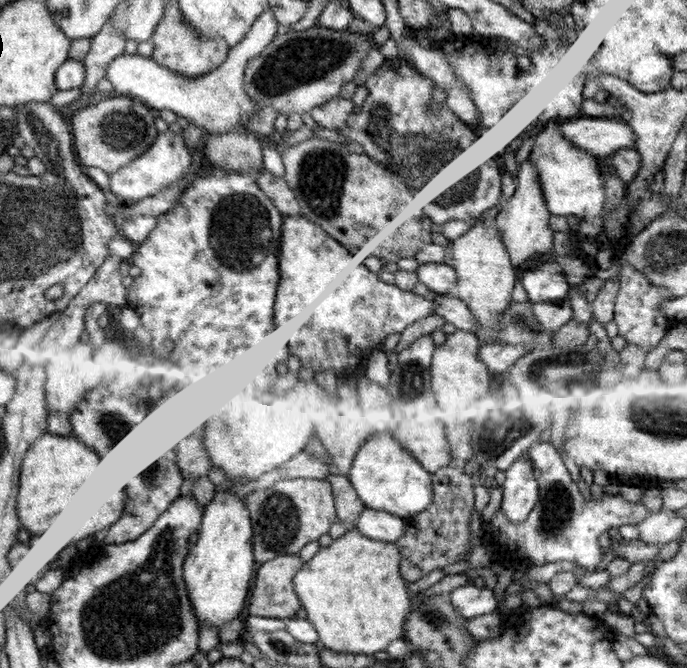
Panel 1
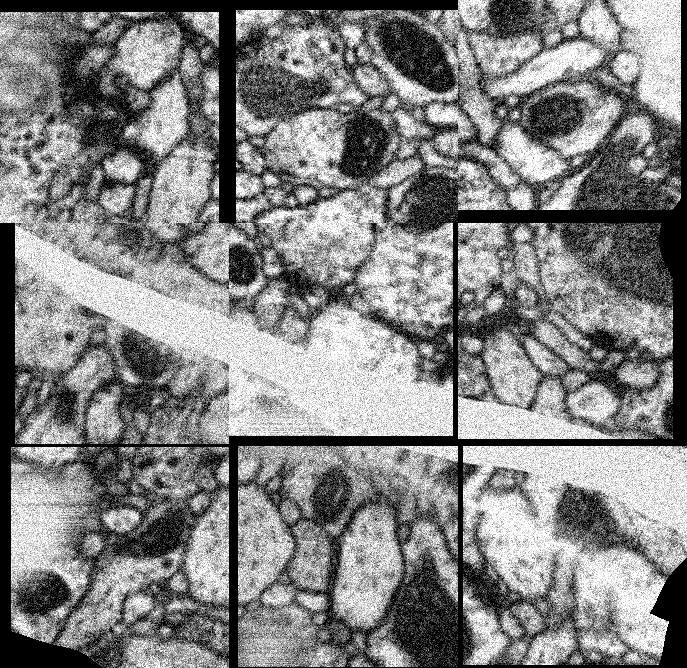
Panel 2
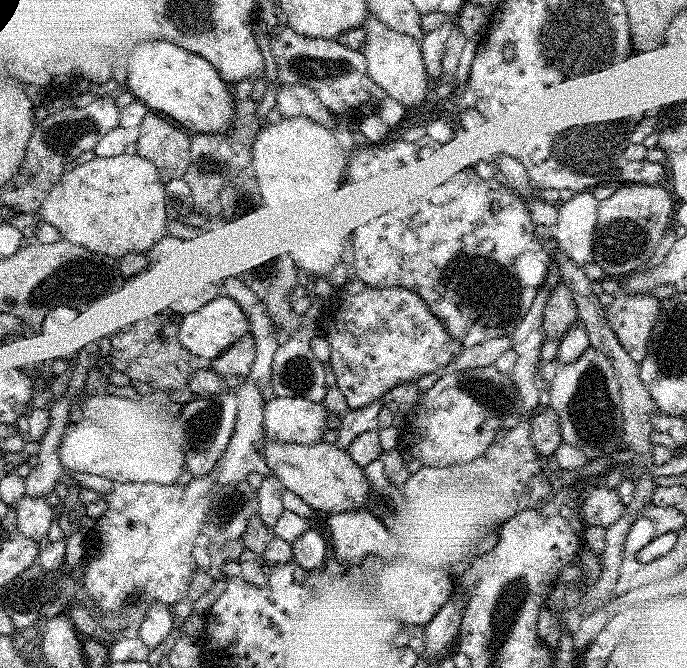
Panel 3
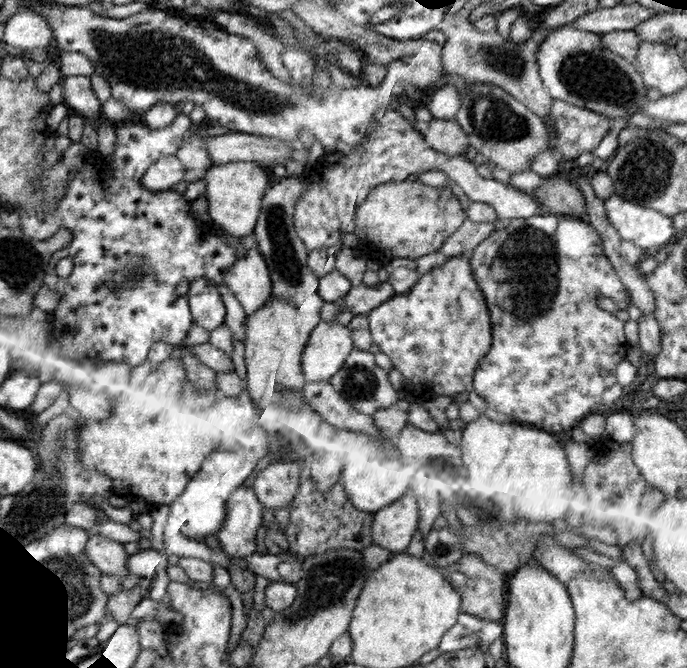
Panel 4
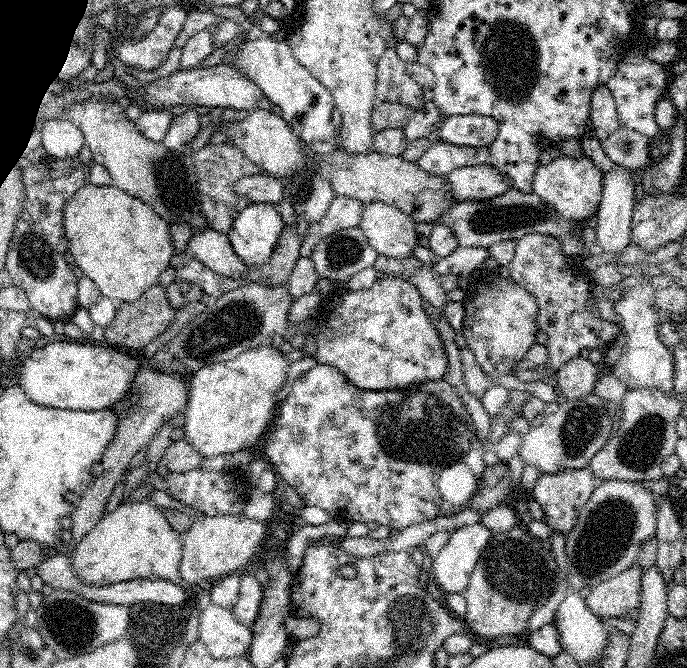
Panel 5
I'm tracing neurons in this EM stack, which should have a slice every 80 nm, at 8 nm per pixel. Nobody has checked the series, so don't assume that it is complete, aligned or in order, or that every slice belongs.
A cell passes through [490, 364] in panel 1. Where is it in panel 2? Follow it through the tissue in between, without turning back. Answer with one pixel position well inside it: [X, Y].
[161, 223]

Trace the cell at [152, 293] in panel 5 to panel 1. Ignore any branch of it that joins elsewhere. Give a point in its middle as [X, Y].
[272, 597]

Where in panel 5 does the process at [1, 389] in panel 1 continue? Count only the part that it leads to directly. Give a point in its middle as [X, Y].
[221, 633]

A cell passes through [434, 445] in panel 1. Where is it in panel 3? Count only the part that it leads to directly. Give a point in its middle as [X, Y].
[237, 359]

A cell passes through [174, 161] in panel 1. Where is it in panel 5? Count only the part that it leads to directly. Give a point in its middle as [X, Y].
[451, 567]

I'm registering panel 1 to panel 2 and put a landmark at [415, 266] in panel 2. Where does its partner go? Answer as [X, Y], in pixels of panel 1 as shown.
[226, 313]

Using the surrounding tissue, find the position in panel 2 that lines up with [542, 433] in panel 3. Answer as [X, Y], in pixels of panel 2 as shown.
[369, 81]

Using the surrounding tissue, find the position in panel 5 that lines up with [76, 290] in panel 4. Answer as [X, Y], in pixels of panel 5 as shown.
[503, 5]

